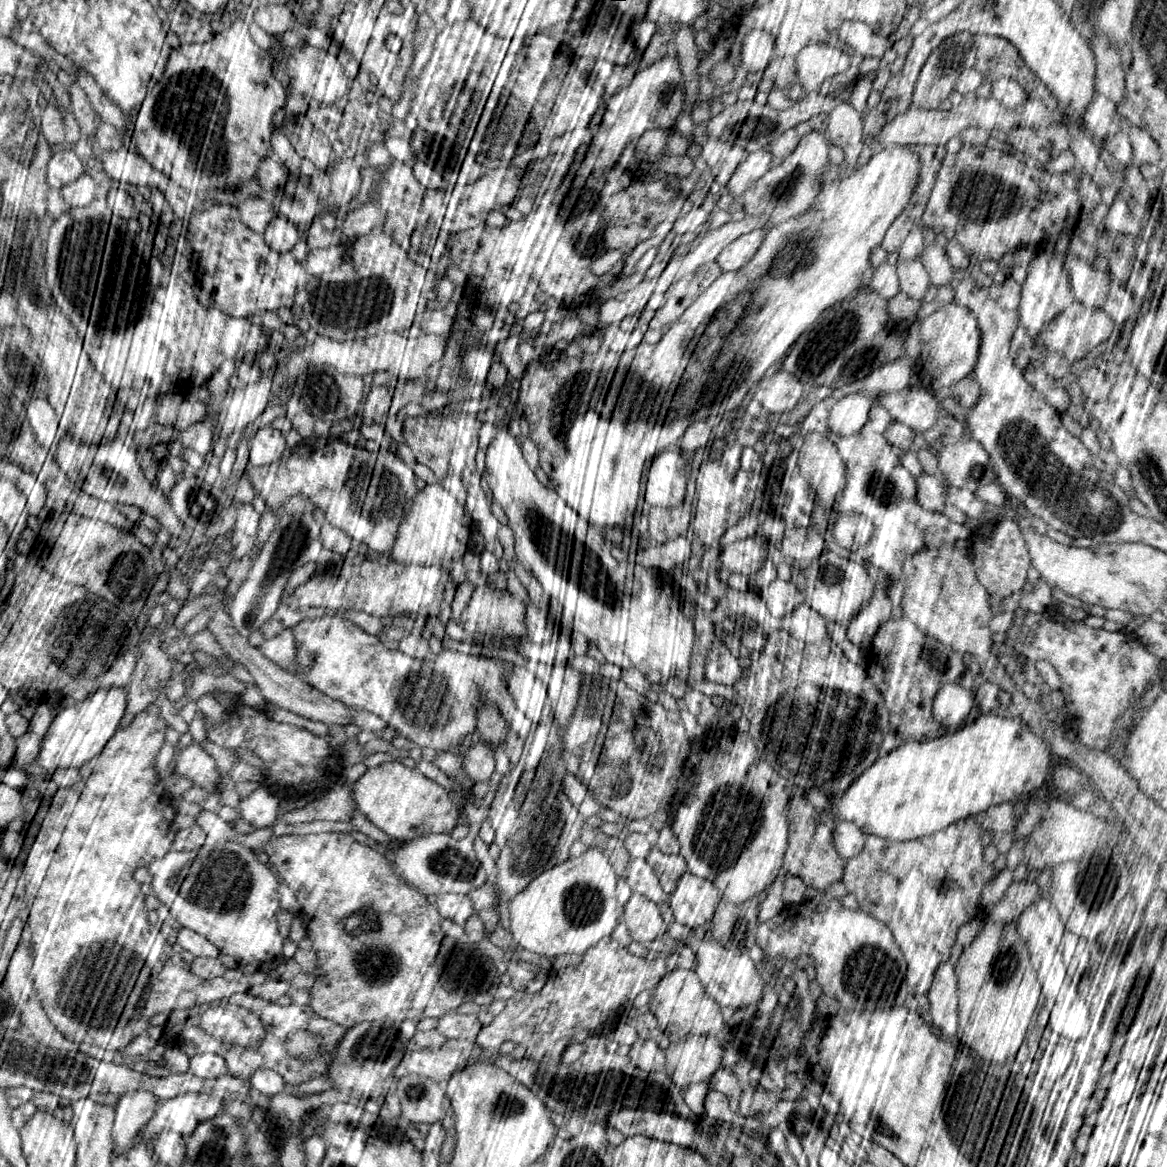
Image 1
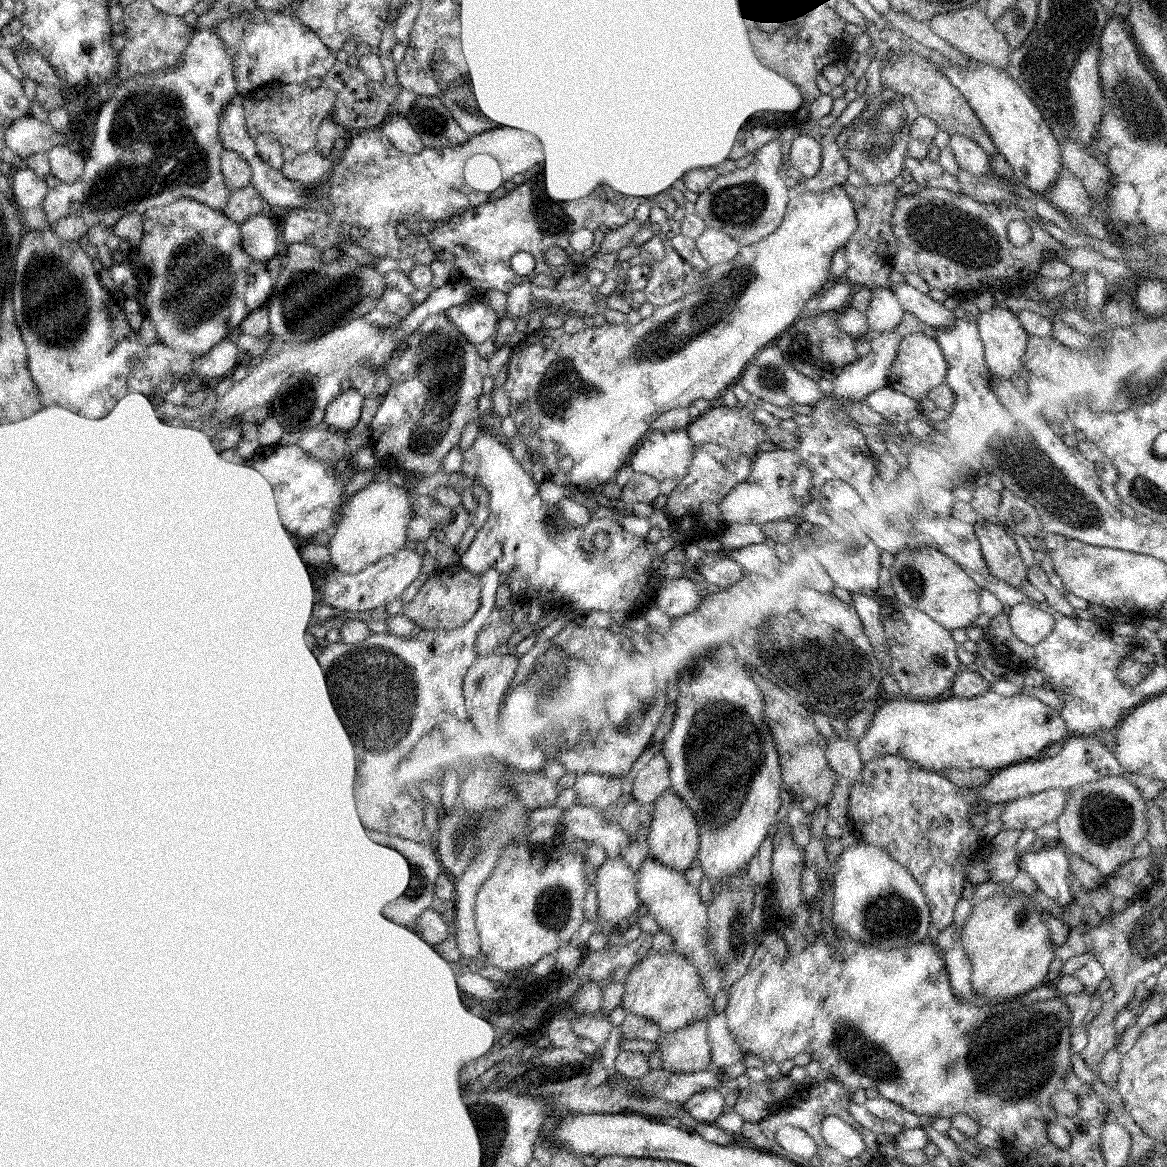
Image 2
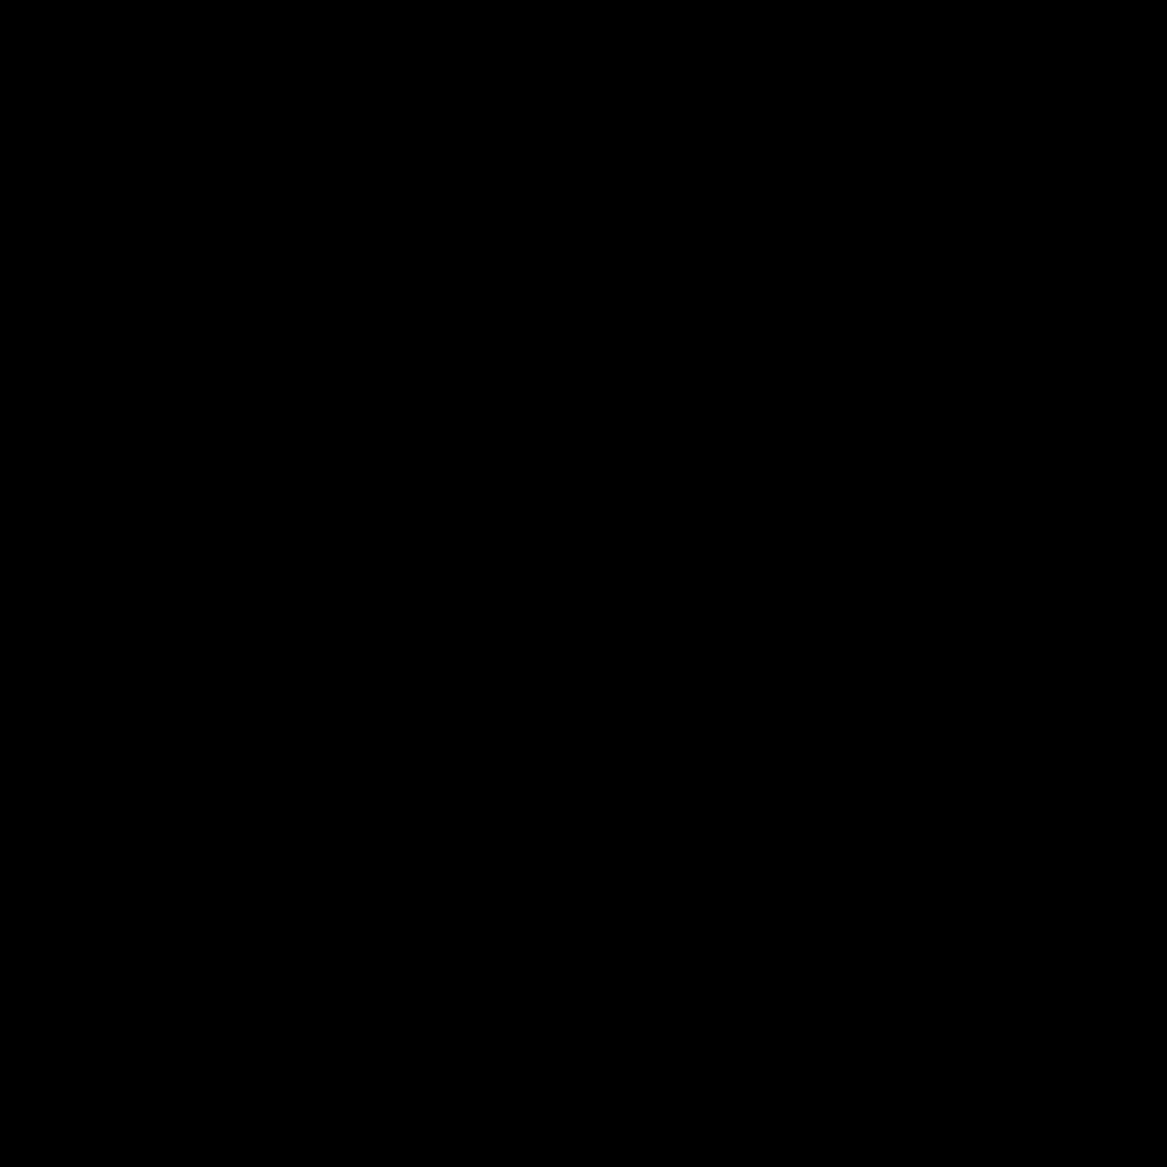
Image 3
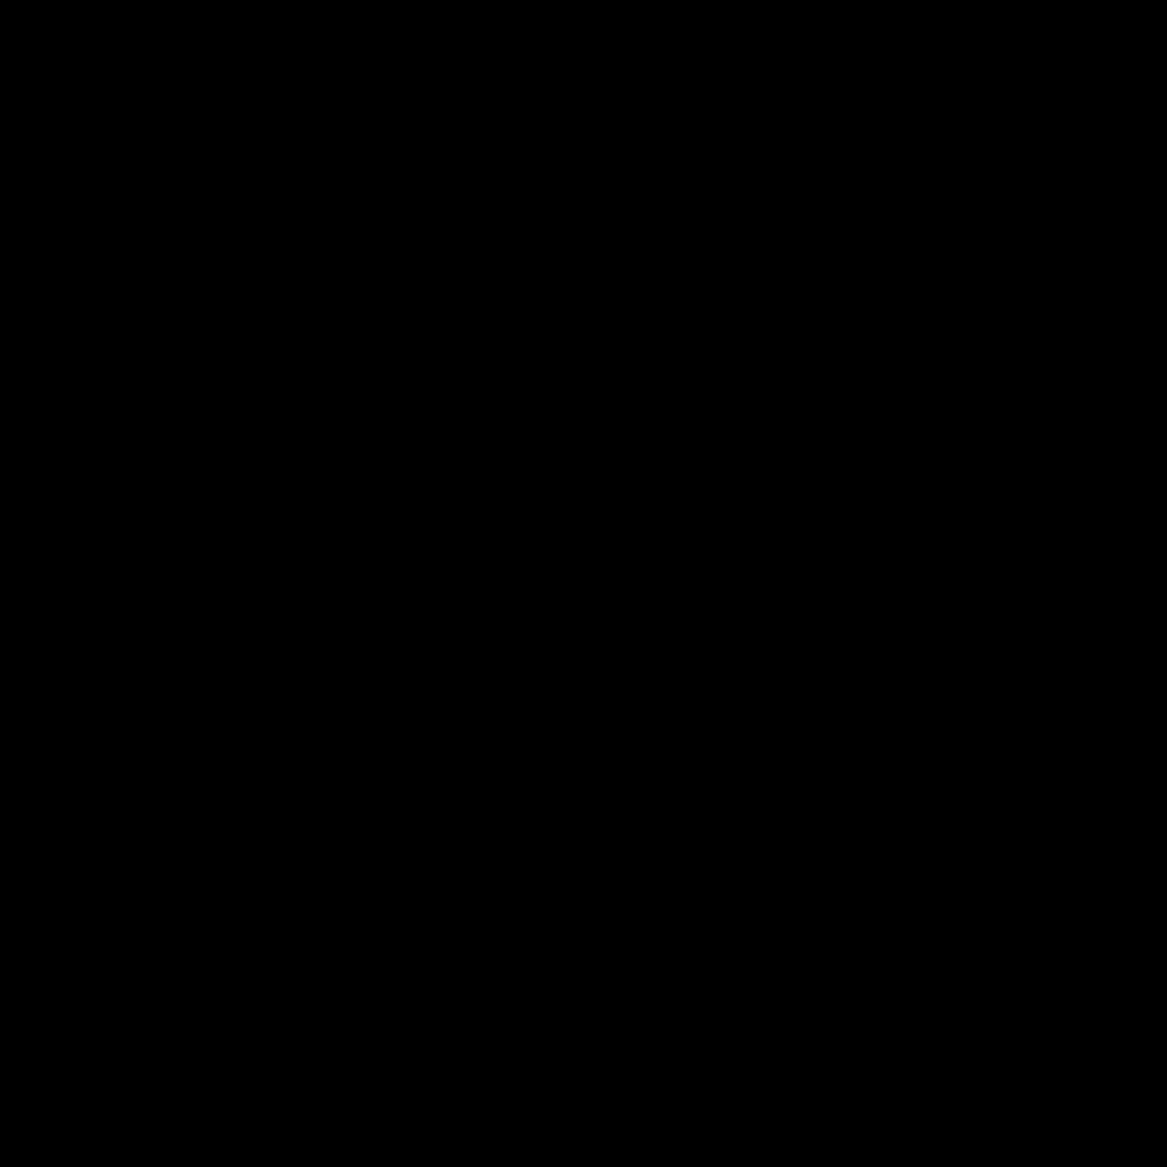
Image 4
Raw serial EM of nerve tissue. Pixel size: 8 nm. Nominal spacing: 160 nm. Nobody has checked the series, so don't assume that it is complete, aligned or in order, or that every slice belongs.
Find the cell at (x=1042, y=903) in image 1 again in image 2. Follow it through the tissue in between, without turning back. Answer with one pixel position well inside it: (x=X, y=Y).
(x=1051, y=870)

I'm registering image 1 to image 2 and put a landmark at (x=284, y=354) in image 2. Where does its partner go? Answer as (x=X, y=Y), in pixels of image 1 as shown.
(x=314, y=353)

